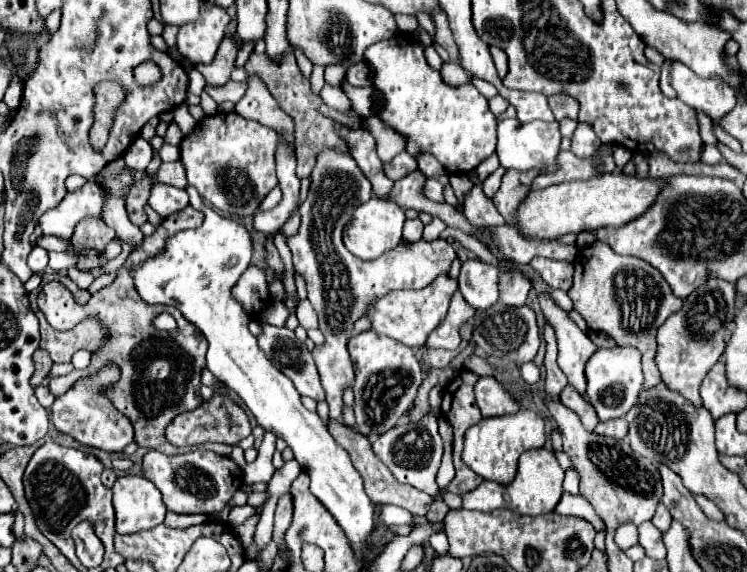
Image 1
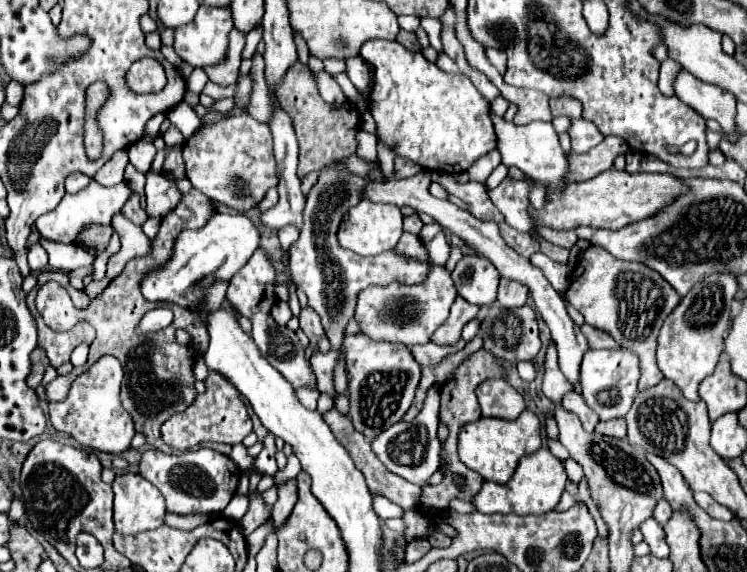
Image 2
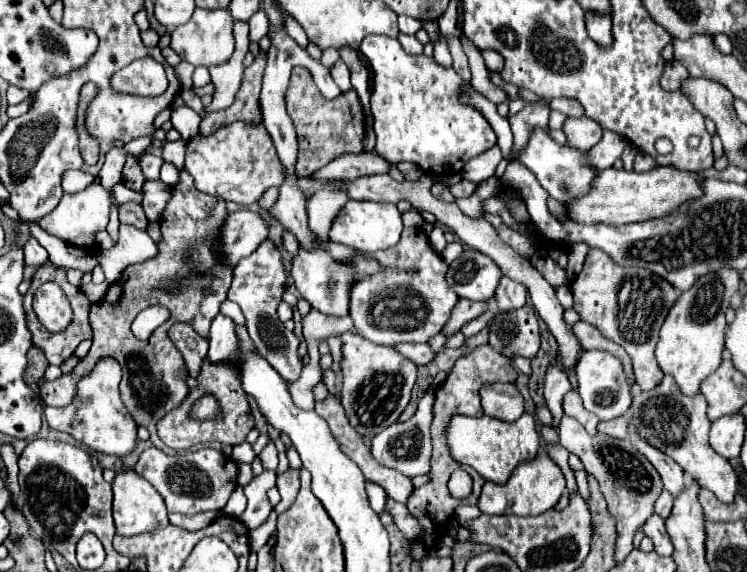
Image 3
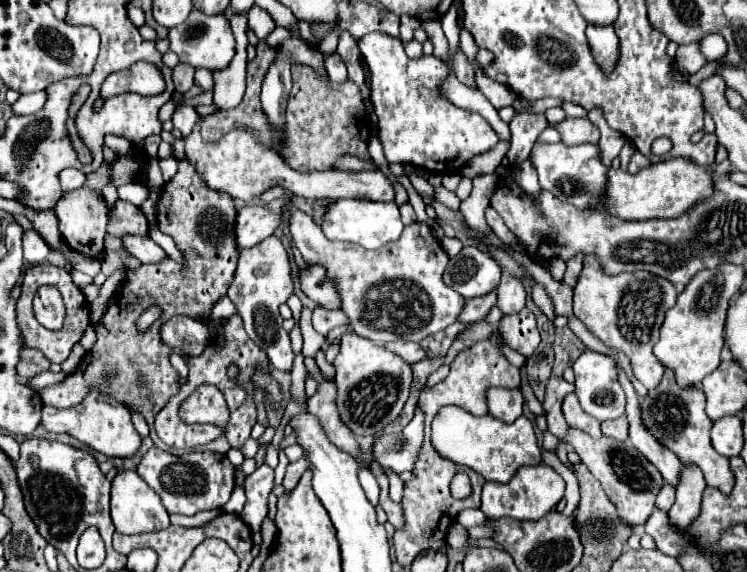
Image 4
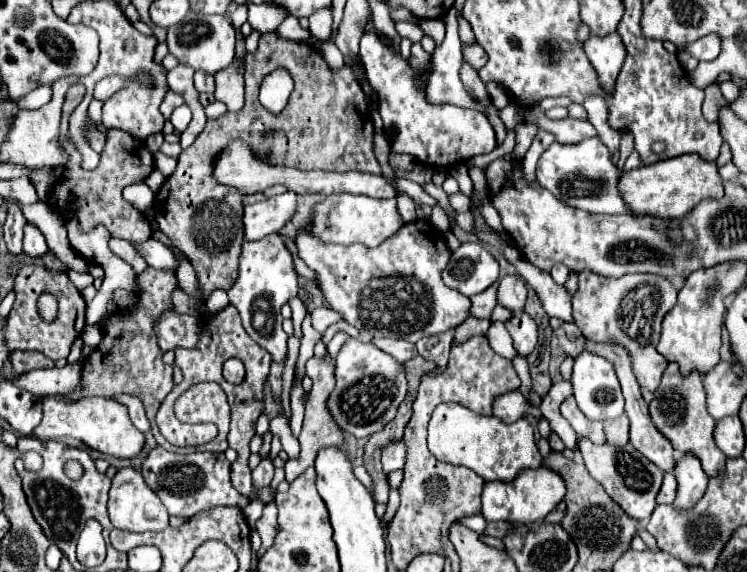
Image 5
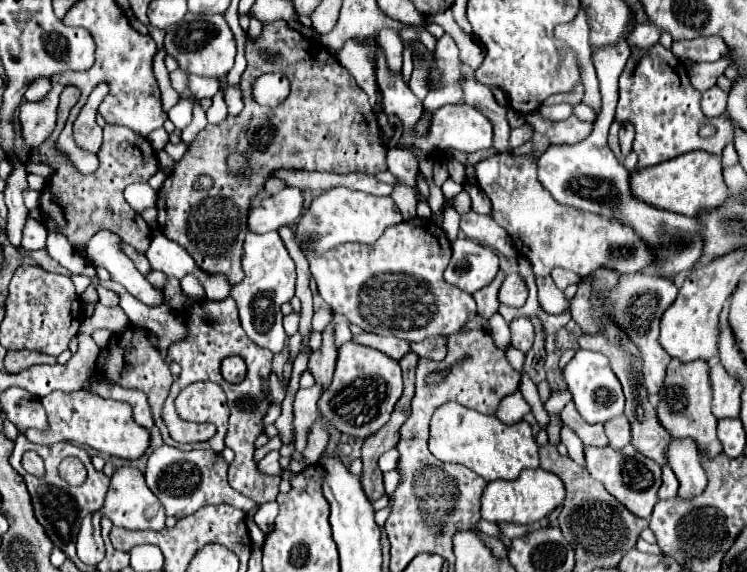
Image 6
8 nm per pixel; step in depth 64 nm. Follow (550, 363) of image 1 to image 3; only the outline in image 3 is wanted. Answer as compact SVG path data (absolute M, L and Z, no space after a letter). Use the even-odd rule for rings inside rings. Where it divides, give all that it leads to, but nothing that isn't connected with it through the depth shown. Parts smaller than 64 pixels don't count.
M550 364L546 378L544 378L544 398L546 398L546 406L552 412L552 428L558 430L560 420L564 416L562 412L562 398L566 392L572 390L572 384L568 382L568 376L556 368L556 364Z

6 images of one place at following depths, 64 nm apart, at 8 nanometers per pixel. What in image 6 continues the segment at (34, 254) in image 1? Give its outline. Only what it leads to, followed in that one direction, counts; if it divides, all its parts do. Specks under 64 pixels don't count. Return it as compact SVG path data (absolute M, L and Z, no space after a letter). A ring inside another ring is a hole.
M28 216L24 232L22 232L22 246L26 250L42 250L46 246L46 236L48 236L46 228L38 220Z

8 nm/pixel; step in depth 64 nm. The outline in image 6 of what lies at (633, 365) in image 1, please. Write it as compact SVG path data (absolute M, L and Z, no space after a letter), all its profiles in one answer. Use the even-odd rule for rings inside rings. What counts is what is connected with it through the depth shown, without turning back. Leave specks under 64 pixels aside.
M578 350L574 358L562 368L562 378L566 382L568 392L576 404L576 410L586 422L606 424L608 420L620 416L624 412L624 394L616 374L610 368L610 362L604 354L592 350Z

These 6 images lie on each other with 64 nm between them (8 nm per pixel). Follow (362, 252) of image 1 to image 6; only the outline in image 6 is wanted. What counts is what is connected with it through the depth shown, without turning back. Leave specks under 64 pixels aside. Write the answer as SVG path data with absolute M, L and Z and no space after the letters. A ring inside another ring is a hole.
M332 188L312 200L306 214L300 216L300 222L294 230L294 238L302 250L310 248L316 254L324 254L346 242L374 244L388 226L400 222L402 222L400 210L396 208L390 196L376 198L372 194L364 194L348 188Z

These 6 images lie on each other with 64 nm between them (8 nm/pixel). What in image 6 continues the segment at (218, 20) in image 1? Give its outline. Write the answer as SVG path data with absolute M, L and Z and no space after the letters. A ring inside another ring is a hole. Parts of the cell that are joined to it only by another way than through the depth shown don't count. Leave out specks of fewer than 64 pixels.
M188 12L180 24L172 26L166 32L164 48L178 62L180 70L204 78L216 78L216 80L224 78L232 70L234 56L236 56L236 40L222 14L206 16L206 14Z

